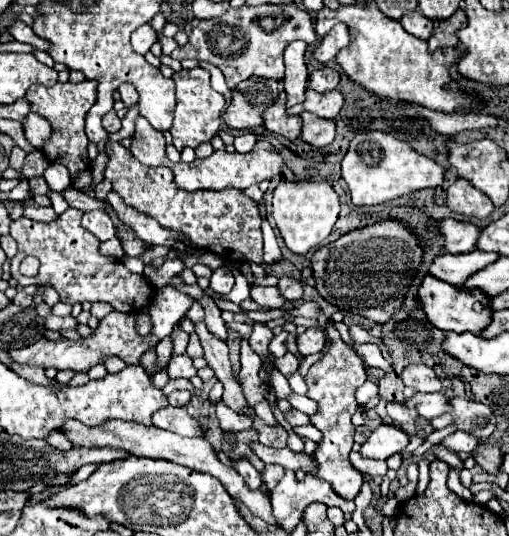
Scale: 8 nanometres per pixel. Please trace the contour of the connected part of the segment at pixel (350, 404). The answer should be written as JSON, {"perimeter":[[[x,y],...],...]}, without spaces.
{"perimeter":[[[327,322],[325,330],[331,338],[331,346],[323,354],[323,358],[309,368],[309,374],[305,376],[305,382],[309,386],[307,396],[319,404],[317,414],[311,416],[311,424],[323,432],[323,440],[319,444],[319,450],[315,452],[315,458],[319,462],[315,476],[327,480],[341,498],[355,500],[355,496],[361,490],[363,478],[349,462],[349,452],[353,446],[353,432],[355,432],[355,426],[351,424],[351,416],[359,408],[355,400],[355,390],[367,380],[367,376],[365,376],[363,360],[341,340],[339,332],[333,328],[331,322]]]}

